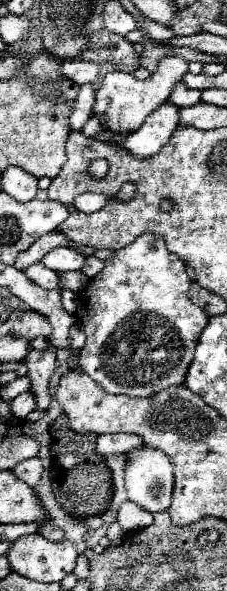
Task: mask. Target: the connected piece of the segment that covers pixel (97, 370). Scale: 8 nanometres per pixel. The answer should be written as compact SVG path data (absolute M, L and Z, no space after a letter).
M140 235L134 243L114 251L114 255L104 261L104 269L92 277L80 293L82 303L78 303L76 319L86 333L86 345L80 349L78 359L82 371L86 371L108 393L130 397L146 397L170 385L182 385L198 337L208 323L208 315L188 299L188 289L190 281L186 267L166 249L162 237Z

